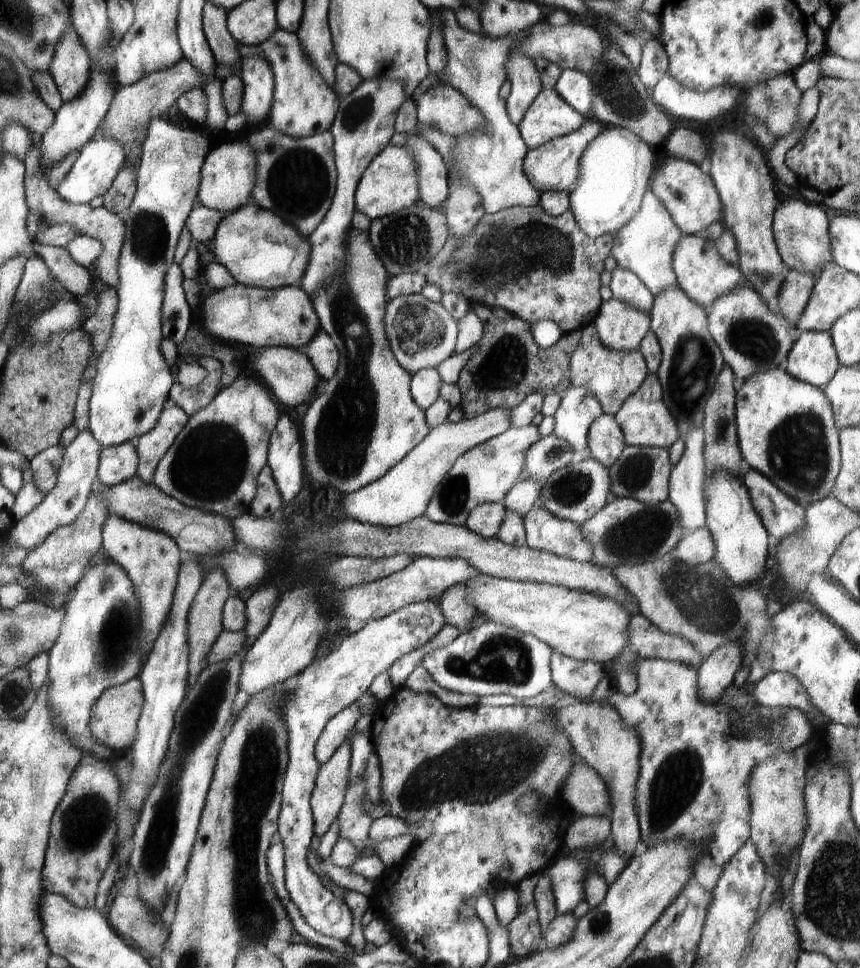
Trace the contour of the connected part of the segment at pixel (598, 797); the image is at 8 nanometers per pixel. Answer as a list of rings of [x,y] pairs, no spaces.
[[[576,756],[576,768],[572,768],[572,776],[568,776],[568,780],[564,782],[564,796],[576,808],[577,816],[611,816],[609,792],[603,780],[584,764],[580,756]]]

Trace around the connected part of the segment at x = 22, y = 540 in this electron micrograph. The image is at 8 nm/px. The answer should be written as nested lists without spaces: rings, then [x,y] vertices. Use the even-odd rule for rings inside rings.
[[[89,427],[82,429],[78,435],[65,448],[55,487],[51,490],[44,502],[36,510],[33,510],[18,526],[14,526],[10,535],[10,541],[15,545],[25,546],[30,552],[42,546],[48,537],[56,532],[57,528],[70,524],[85,510],[97,480],[99,456],[101,446],[94,438]]]

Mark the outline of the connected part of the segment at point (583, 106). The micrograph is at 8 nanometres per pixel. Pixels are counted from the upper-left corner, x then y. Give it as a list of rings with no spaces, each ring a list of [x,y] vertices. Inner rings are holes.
[[[563,69],[554,89],[568,104],[572,105],[572,108],[577,109],[584,116],[592,116],[595,89],[587,73],[574,69]]]

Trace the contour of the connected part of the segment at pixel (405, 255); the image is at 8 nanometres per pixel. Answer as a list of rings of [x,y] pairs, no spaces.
[[[416,202],[411,207],[390,216],[383,216],[382,219],[371,220],[368,231],[376,254],[392,277],[423,271],[451,238],[446,213],[442,209],[433,209],[422,202]]]

